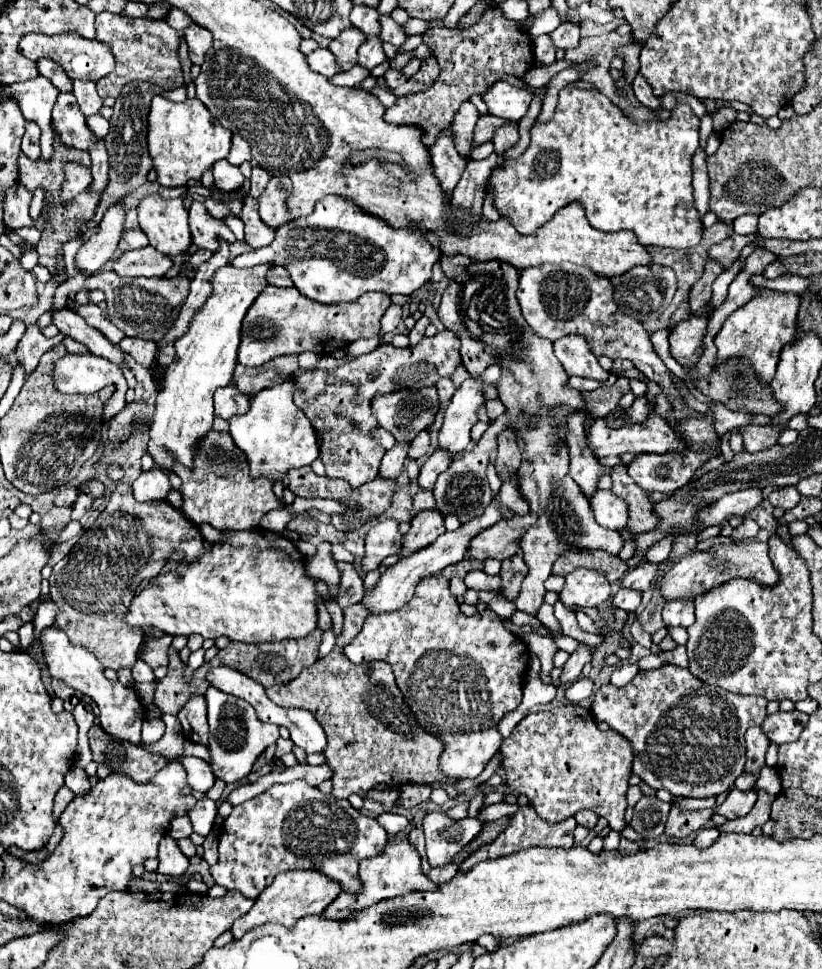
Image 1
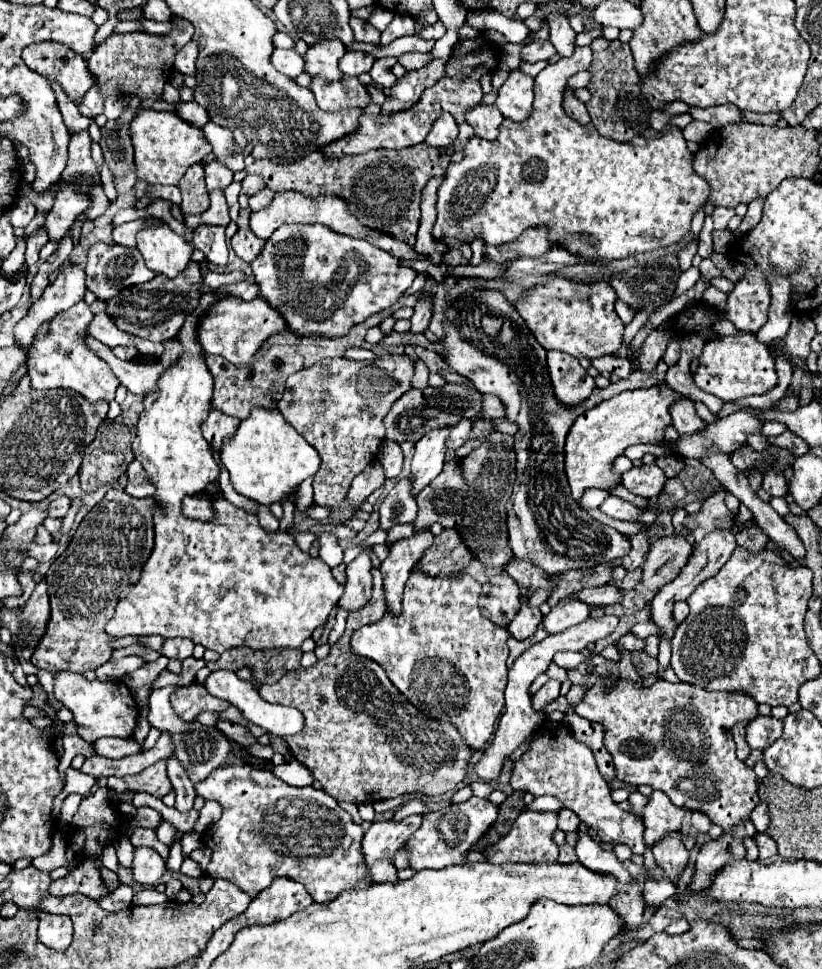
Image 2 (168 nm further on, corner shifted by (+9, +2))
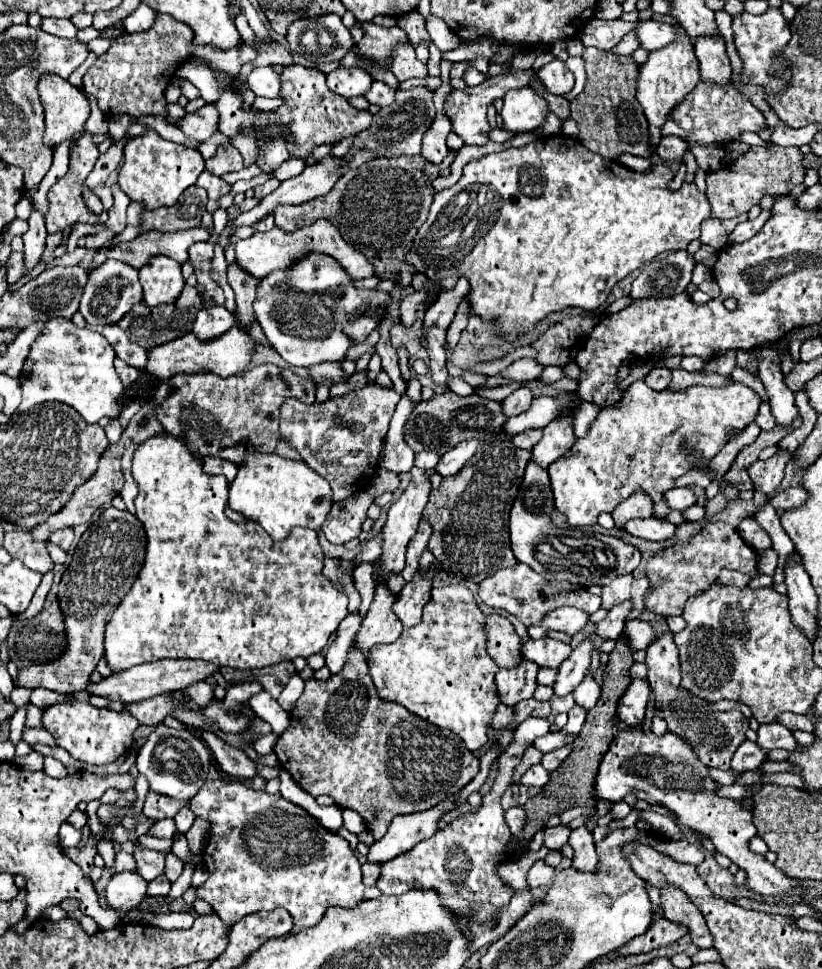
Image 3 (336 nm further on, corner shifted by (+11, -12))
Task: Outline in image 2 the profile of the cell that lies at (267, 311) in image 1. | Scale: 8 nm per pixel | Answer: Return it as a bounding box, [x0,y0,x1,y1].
[198,296,290,366]

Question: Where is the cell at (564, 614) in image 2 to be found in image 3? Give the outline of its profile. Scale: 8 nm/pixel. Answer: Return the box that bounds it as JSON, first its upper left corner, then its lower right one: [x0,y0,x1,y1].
[522,638,572,668]

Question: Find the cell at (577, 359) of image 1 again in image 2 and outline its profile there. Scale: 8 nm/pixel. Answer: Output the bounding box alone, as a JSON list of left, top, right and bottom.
[548,352,594,406]

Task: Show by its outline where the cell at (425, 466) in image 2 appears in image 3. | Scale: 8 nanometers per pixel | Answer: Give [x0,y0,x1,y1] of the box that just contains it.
[376,468,430,584]

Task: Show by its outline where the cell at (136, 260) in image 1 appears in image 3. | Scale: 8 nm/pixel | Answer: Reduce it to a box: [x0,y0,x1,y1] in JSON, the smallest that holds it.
[80,260,142,328]

